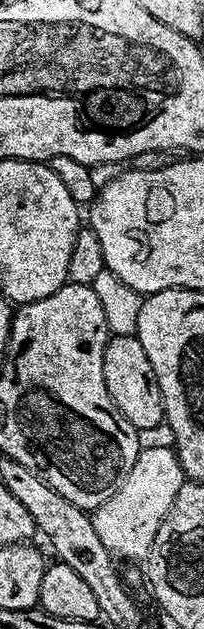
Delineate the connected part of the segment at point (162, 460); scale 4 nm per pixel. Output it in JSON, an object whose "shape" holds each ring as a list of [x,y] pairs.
{"shape":[[[154,445],[141,448],[132,472],[120,489],[93,510],[91,518],[102,544],[117,558],[145,560],[150,542],[162,524],[168,509],[186,481],[177,452],[171,446]]]}

